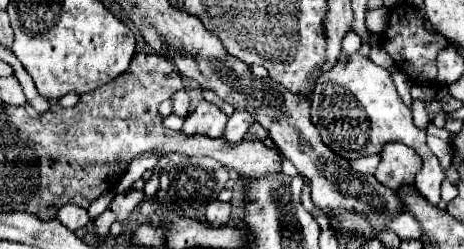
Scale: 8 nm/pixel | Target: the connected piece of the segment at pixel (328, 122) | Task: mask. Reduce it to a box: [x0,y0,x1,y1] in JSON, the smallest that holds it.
[311,53,443,205]

